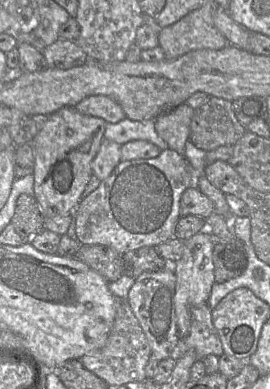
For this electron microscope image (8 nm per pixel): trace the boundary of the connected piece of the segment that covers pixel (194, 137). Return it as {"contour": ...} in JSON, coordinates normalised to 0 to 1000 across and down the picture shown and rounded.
{"contour":[[[774,249],[719,280],[700,362],[770,391],[830,373],[867,375],[911,337],[878,308],[856,260]]]}

